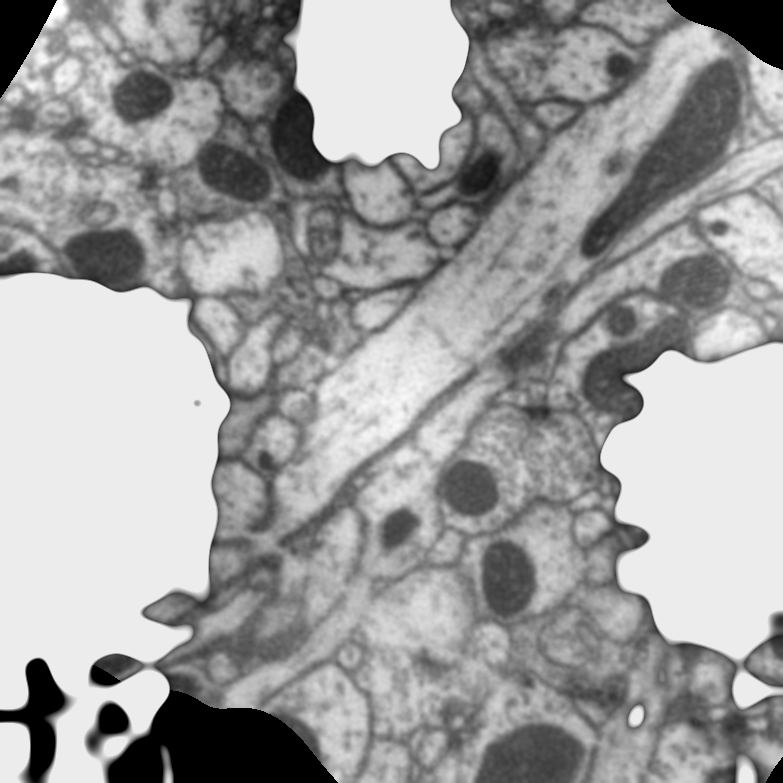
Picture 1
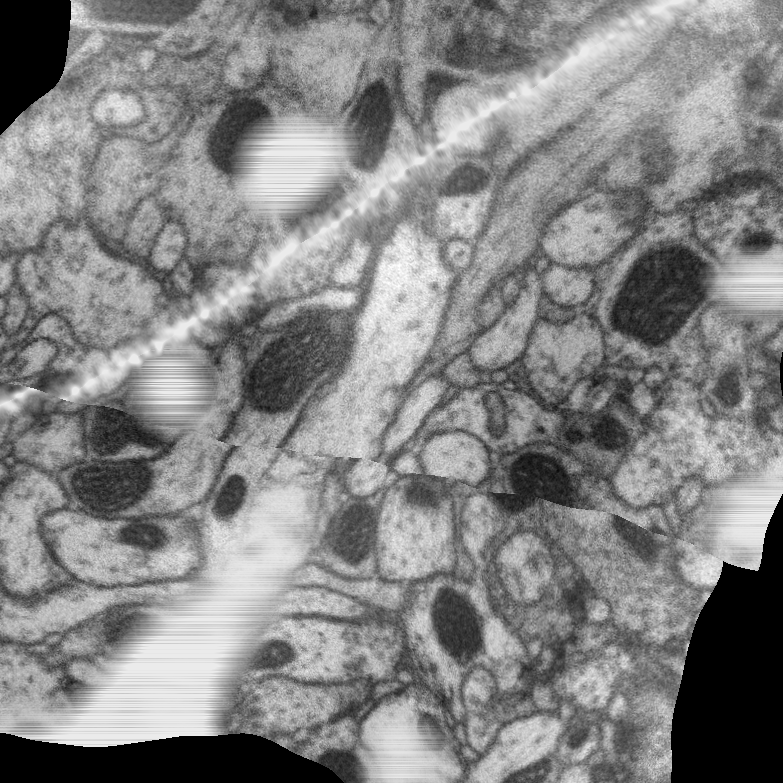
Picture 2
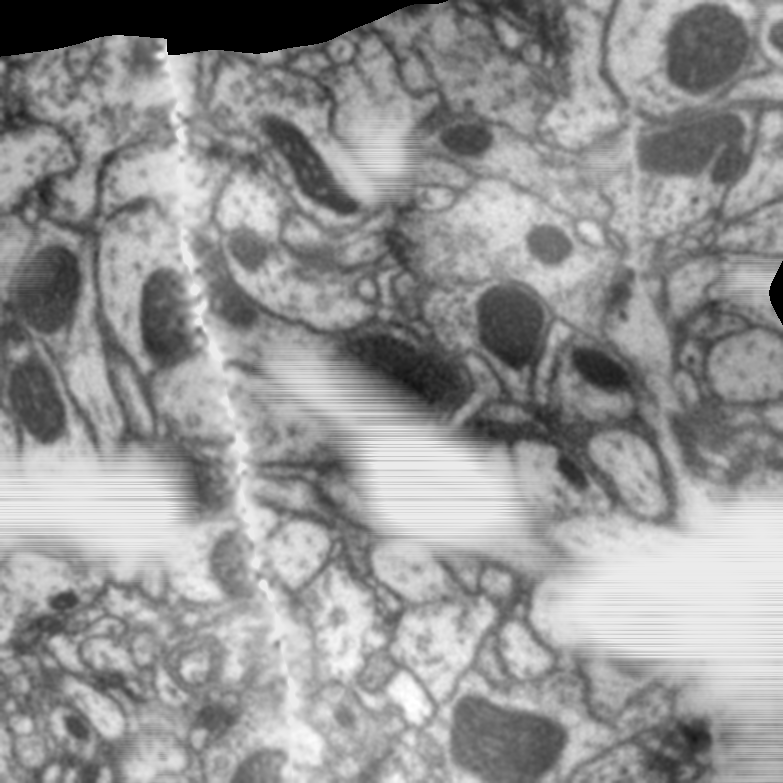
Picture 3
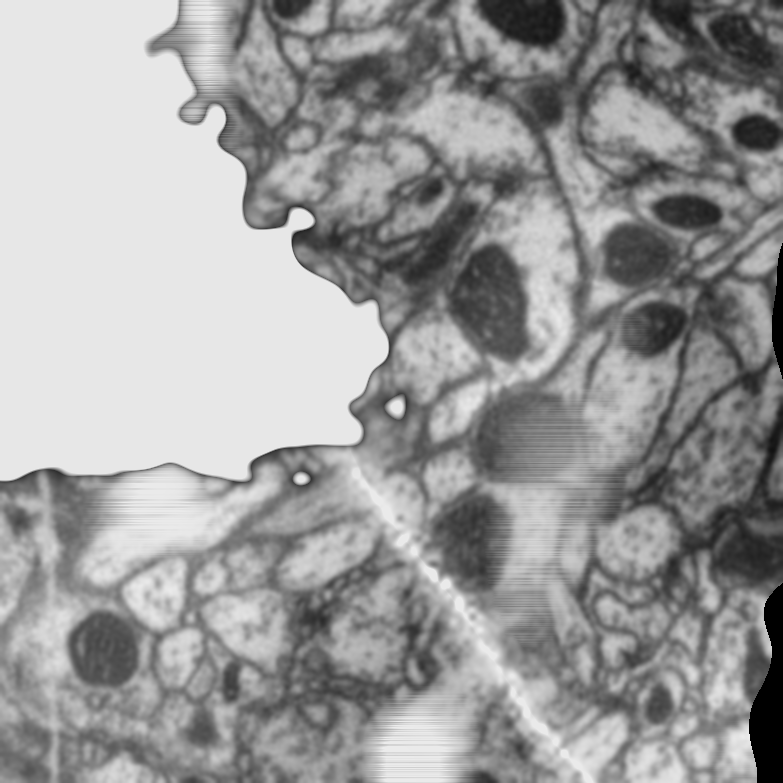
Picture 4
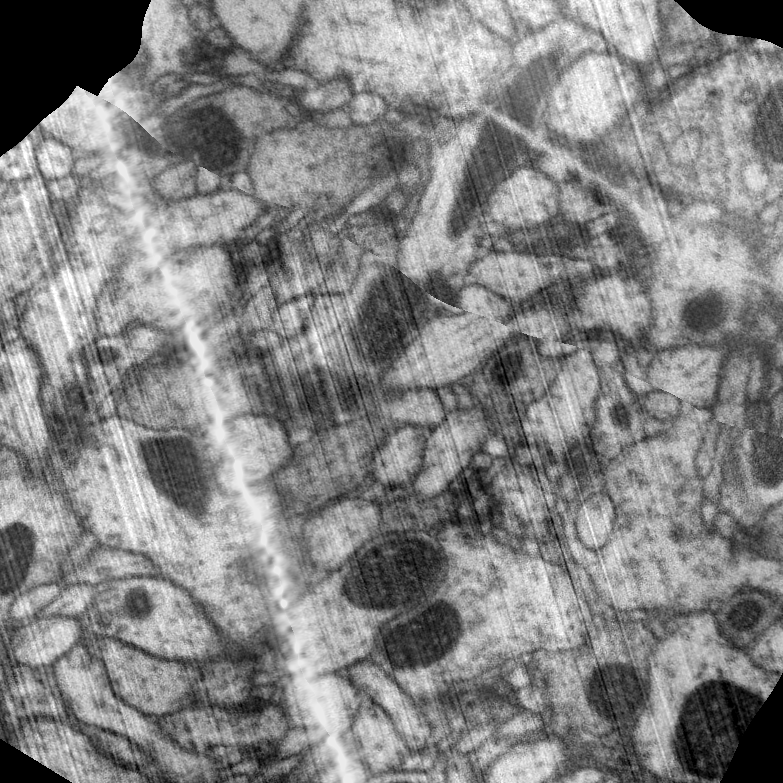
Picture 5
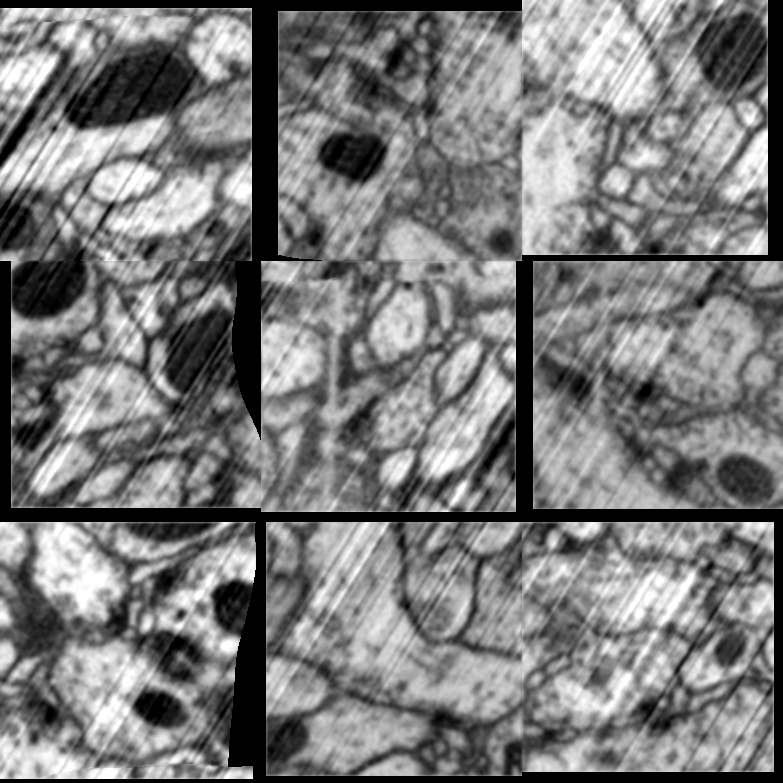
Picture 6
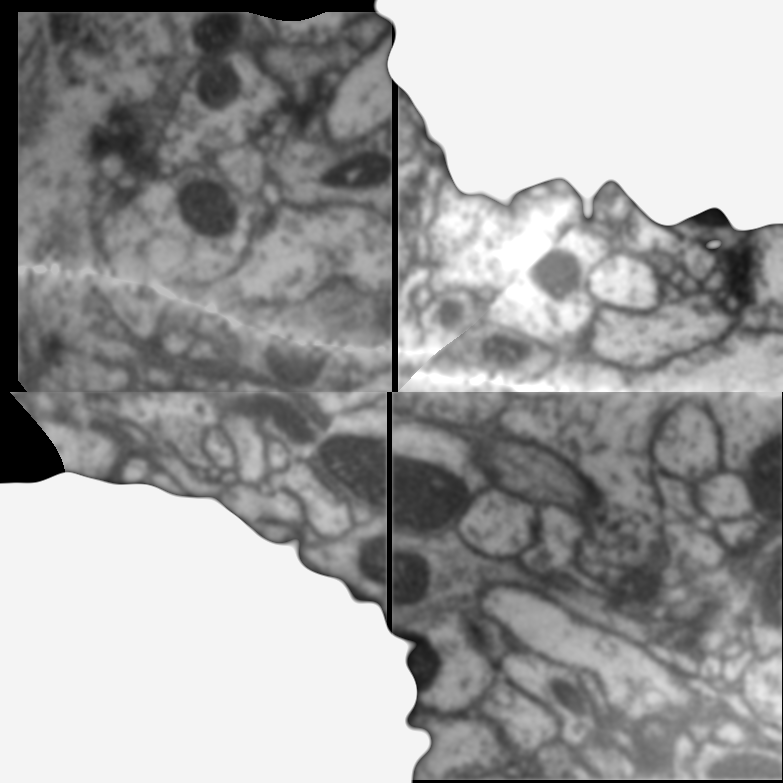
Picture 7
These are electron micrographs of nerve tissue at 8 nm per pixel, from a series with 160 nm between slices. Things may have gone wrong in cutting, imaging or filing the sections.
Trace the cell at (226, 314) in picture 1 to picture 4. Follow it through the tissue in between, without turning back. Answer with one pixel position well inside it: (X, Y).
(178, 657)

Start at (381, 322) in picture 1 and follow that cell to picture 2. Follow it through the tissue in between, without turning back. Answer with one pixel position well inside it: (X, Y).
(428, 398)

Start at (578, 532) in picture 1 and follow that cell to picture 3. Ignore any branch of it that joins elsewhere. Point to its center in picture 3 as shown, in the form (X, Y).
(429, 198)

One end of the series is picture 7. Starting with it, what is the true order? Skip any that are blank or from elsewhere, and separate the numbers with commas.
7, 6, 5, 4, 3, 2, 1

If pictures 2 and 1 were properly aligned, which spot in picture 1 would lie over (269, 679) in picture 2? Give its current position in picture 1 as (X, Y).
(657, 45)

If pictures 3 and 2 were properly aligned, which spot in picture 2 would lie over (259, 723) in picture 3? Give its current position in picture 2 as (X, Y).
(586, 527)

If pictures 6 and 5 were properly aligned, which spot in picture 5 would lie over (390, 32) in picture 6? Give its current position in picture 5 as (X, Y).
(506, 481)

